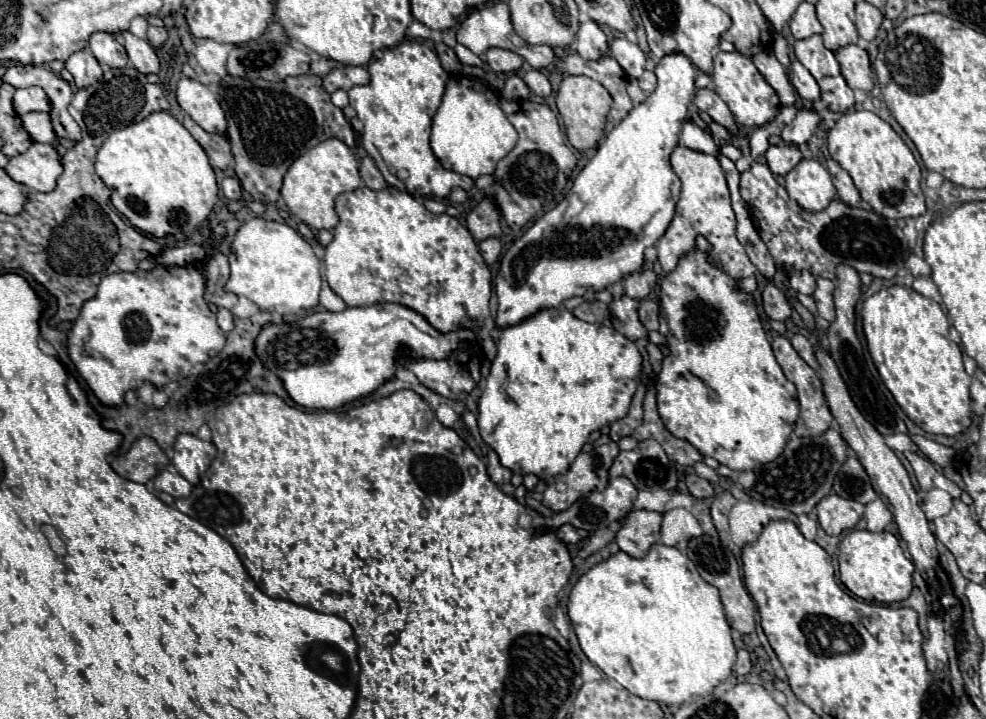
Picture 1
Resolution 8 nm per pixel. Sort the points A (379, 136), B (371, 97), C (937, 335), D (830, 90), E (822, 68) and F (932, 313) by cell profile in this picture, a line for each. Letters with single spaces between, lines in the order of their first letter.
A B
C F
D
E

